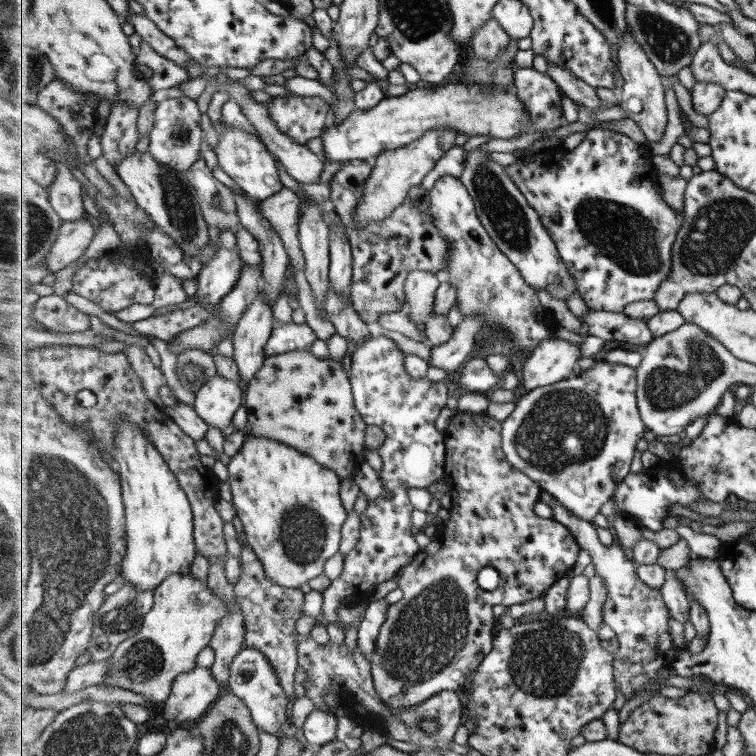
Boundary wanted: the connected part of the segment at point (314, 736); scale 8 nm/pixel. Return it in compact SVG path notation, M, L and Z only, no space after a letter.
M314 708L306 718L303 735L307 742L313 745L325 745L337 739L337 720L336 714L329 709Z

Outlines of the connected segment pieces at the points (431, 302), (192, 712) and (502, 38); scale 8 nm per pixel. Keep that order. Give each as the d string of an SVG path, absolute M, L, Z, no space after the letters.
M413 270L406 280L408 314L416 325L423 325L434 312L441 277L427 270Z
M195 668L191 672L179 674L172 692L163 706L166 720L183 723L199 718L213 702L224 694L221 685L214 678L210 668Z
M489 19L483 27L473 33L473 54L481 59L495 61L507 49L511 37L499 20Z

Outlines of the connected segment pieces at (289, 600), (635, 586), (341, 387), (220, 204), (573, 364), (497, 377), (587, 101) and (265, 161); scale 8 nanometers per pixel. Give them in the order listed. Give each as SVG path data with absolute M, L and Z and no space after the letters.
M246 533L239 535L243 542L241 559L243 572L237 584L235 594L245 615L245 647L255 647L267 655L267 659L280 674L280 681L291 703L295 698L295 672L300 668L298 664L297 630L295 622L301 617L301 605L305 601L305 595L297 590L278 586L273 579L269 579L263 561L257 556L255 549L249 545Z
M542 491L540 500L553 506L554 519L571 530L583 550L591 552L596 574L605 578L609 598L604 606L603 618L604 622L615 631L619 642L619 648L612 650L614 684L618 692L625 697L625 702L633 700L639 690L652 691L657 695L661 689L669 687L669 684L665 684L669 678L664 676L662 671L674 665L680 652L671 638L672 616L662 591L643 582L637 574L634 559L618 543L611 546L604 545L598 535L598 527L592 521L569 511L569 508L550 492Z
M309 349L289 351L267 357L255 379L245 387L245 403L247 420L251 428L246 435L269 437L283 441L291 447L314 456L320 464L337 471L341 480L347 477L355 478L355 469L366 461L367 426L358 407L355 404L354 389L350 379L350 371L343 364L327 357L319 359Z
M202 157L186 174L197 192L199 205L209 224L209 247L220 244L219 231L227 229L235 232L242 227L233 192L213 176Z
M563 338L545 339L526 358L522 368L523 385L520 393L555 384L578 373L577 362L583 354L583 346L571 344Z
M471 357L459 371L460 387L471 393L488 394L500 387L503 373L495 374L484 358Z
M548 61L547 66L548 74L555 79L556 83L559 83L559 86L564 90L568 98L591 109L607 108L603 106L601 100L595 94L595 87L577 77L567 67L553 61Z
M229 126L220 134L219 145L214 153L218 158L218 166L241 188L250 198L259 202L279 193L284 187L279 180L279 166L275 155L271 154L266 143L259 135L249 134L235 126Z

